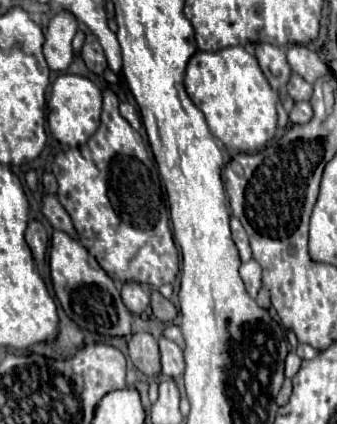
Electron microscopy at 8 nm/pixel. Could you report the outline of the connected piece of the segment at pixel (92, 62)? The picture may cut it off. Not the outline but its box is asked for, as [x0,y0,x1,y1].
[81,33,107,75]

